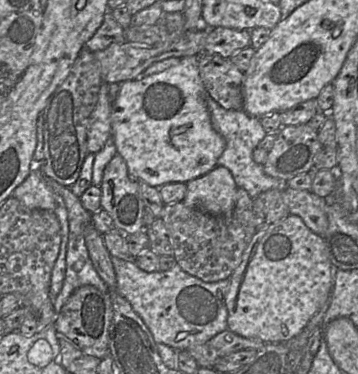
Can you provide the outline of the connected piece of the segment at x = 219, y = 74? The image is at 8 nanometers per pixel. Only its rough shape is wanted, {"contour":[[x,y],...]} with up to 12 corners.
{"contour":[[201,54],[206,92],[243,109],[245,74],[229,58]]}

